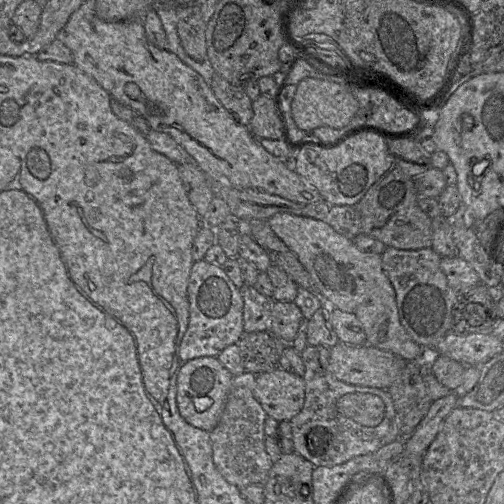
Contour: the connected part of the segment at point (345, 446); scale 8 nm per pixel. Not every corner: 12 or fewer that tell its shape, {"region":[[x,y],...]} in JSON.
{"region":[[308,345],[294,452],[315,467],[401,438],[387,390],[330,371]]}

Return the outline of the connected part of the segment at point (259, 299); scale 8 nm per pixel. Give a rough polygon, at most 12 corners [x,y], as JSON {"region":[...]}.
{"region":[[253,286],[240,289],[245,333],[268,331],[276,302]]}

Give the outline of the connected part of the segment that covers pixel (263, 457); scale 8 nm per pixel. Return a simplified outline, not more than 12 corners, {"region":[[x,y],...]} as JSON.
{"region":[[256,375],[232,377],[213,462],[237,488],[264,484],[268,415],[254,397]]}

